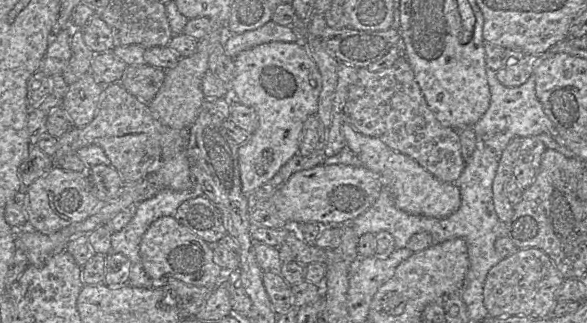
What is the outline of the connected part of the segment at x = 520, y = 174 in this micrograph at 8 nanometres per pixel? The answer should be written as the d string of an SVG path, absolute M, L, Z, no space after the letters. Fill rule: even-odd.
M538 136L523 138L513 176L524 191L534 182L542 156L547 149L546 144Z

